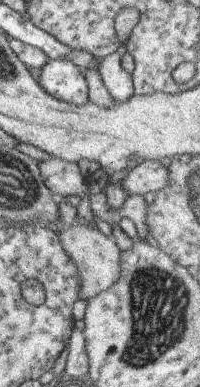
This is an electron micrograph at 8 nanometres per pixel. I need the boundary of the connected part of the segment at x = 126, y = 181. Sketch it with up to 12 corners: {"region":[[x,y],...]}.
{"region":[[143,160],[120,182],[127,195],[163,189],[168,171]]}

